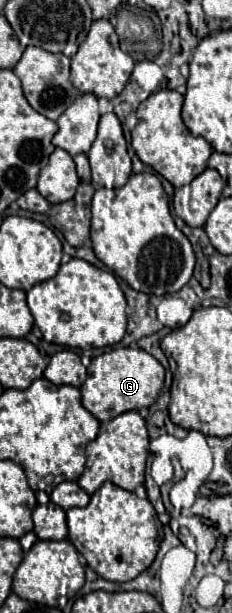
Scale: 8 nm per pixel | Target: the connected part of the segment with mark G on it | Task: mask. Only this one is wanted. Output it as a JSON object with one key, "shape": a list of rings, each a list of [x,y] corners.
{"shape":[[[131,346],[113,348],[111,352],[93,358],[91,366],[87,368],[87,380],[81,386],[81,400],[83,406],[99,422],[107,422],[123,412],[149,408],[163,390],[163,382],[165,382],[165,370],[151,354]]]}

